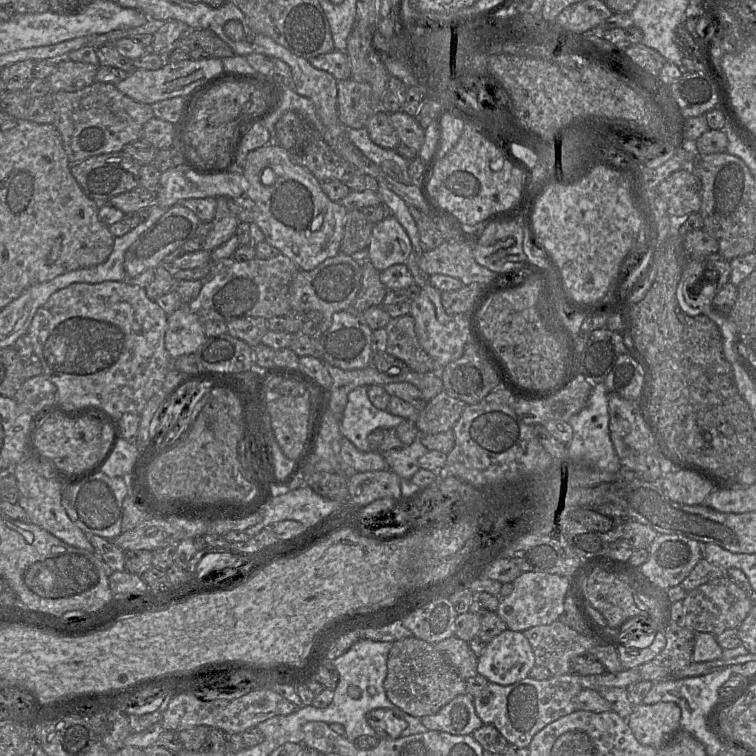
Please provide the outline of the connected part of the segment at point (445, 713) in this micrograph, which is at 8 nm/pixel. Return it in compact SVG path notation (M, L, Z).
M468 693L456 696L436 714L420 719L428 730L453 735L472 735L484 724L476 713L474 698Z

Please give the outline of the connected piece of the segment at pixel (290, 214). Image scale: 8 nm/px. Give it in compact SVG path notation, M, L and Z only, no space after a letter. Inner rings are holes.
M271 142L250 151L244 162L243 176L245 194L254 202L254 222L263 232L264 240L290 258L299 270L311 271L340 252L347 209L341 203L331 201L322 190L321 182L307 168L294 163L284 148ZM266 167L271 167L276 174L276 181L269 186L261 181L261 173Z

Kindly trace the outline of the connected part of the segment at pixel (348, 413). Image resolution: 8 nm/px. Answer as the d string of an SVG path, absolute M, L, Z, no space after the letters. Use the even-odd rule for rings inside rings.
M359 386L348 394L339 422L341 434L362 452L370 452L367 436L373 430L396 428L406 420L387 410L377 409L371 403L367 391L368 386Z

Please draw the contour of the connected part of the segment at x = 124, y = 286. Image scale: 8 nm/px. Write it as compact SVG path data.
M104 281L100 283L77 282L53 293L36 311L27 334L33 345L33 352L40 360L42 374L57 388L55 404L71 411L92 411L120 421L124 413L141 415L147 402L157 393L164 383L167 373L172 369L172 358L165 346L168 315L155 300L150 299L146 289L124 281Z

